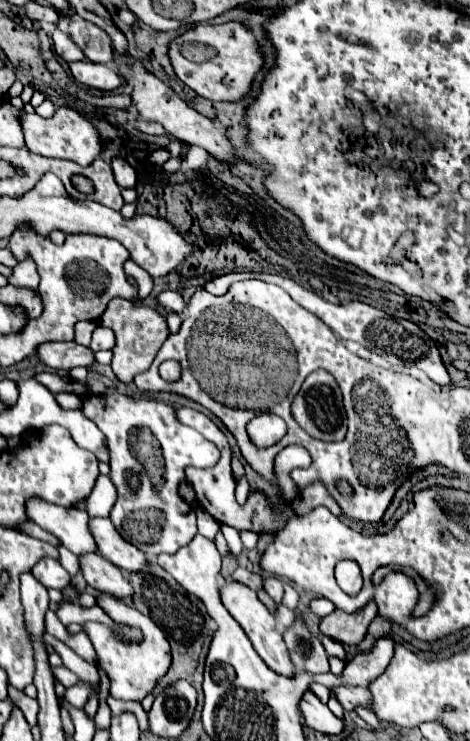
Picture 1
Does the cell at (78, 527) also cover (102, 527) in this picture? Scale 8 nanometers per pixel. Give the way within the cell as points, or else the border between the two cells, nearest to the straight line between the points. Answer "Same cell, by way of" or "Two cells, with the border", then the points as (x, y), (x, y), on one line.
Two cells, with the border (92, 516), (91, 520), (89, 521), (89, 527), (98, 547), (97, 553)

